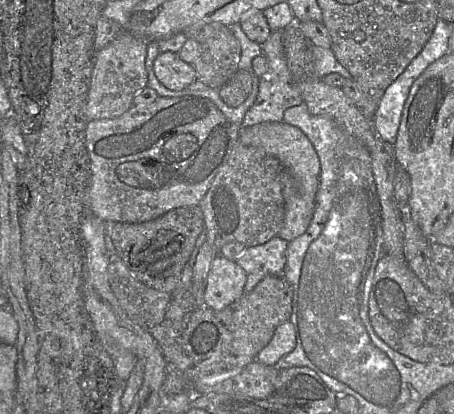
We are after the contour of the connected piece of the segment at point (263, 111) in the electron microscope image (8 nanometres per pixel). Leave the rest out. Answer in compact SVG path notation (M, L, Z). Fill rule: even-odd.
M281 30L272 31L269 38L259 44L267 58L269 70L259 79L259 92L253 106L246 112L241 126L246 128L266 121L283 121L284 112L293 106L305 103L292 79L281 41Z

